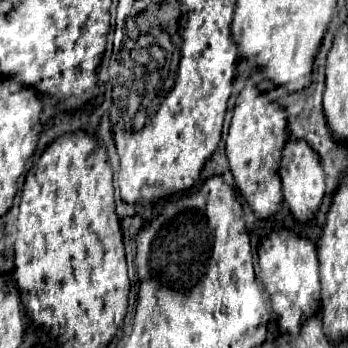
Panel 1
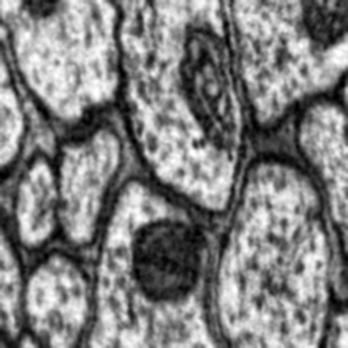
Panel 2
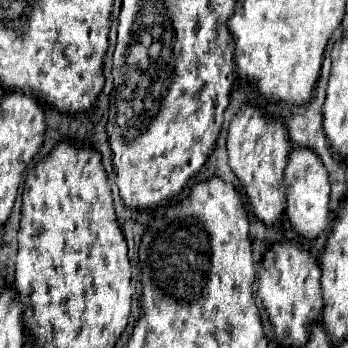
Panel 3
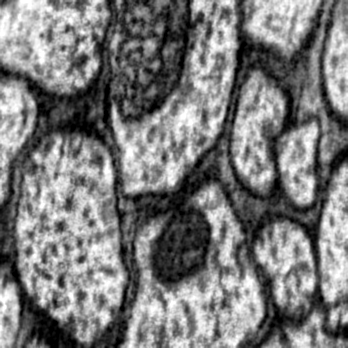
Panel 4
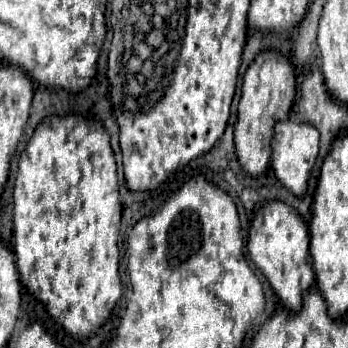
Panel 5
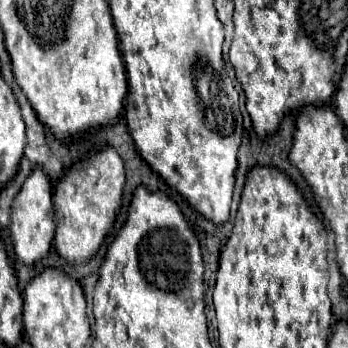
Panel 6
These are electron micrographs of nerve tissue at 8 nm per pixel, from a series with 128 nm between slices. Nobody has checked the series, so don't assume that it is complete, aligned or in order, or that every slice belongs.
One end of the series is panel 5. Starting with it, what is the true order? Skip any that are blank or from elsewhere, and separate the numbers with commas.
5, 4, 1, 3, 2, 6

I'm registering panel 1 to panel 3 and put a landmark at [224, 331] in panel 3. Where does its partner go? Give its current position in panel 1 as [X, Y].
[224, 331]

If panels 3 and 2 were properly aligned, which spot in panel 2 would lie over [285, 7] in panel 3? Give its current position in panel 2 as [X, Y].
[62, 7]

